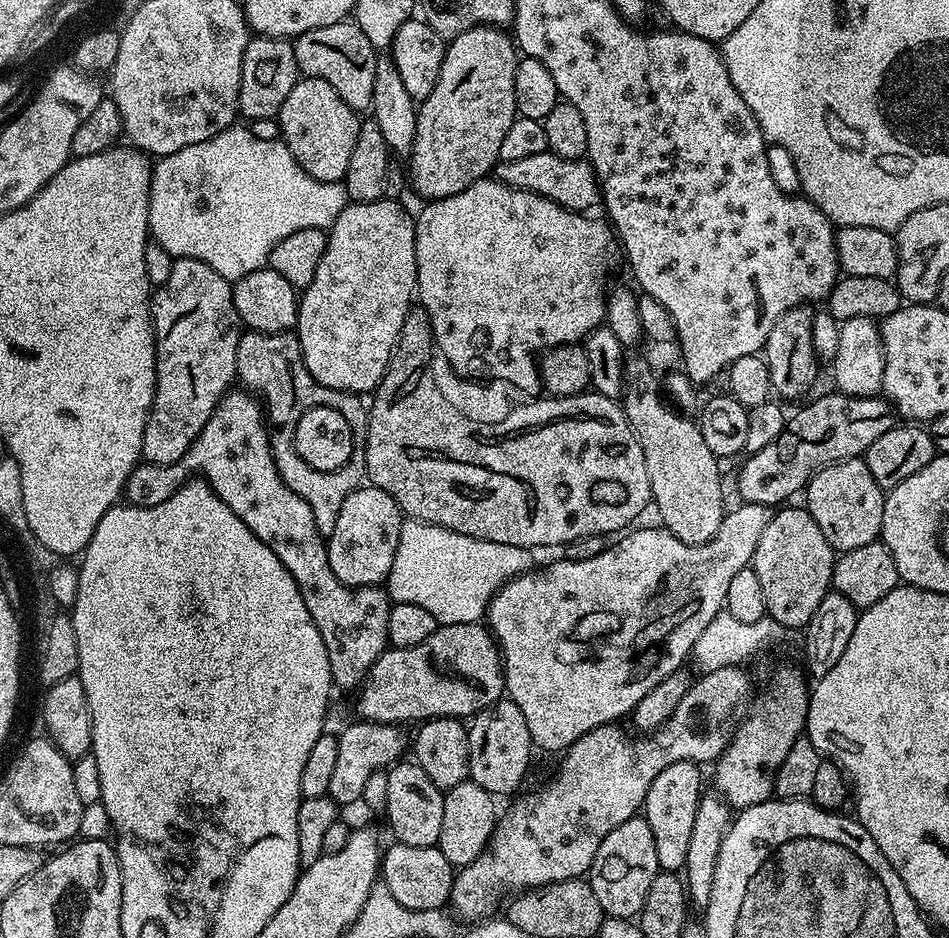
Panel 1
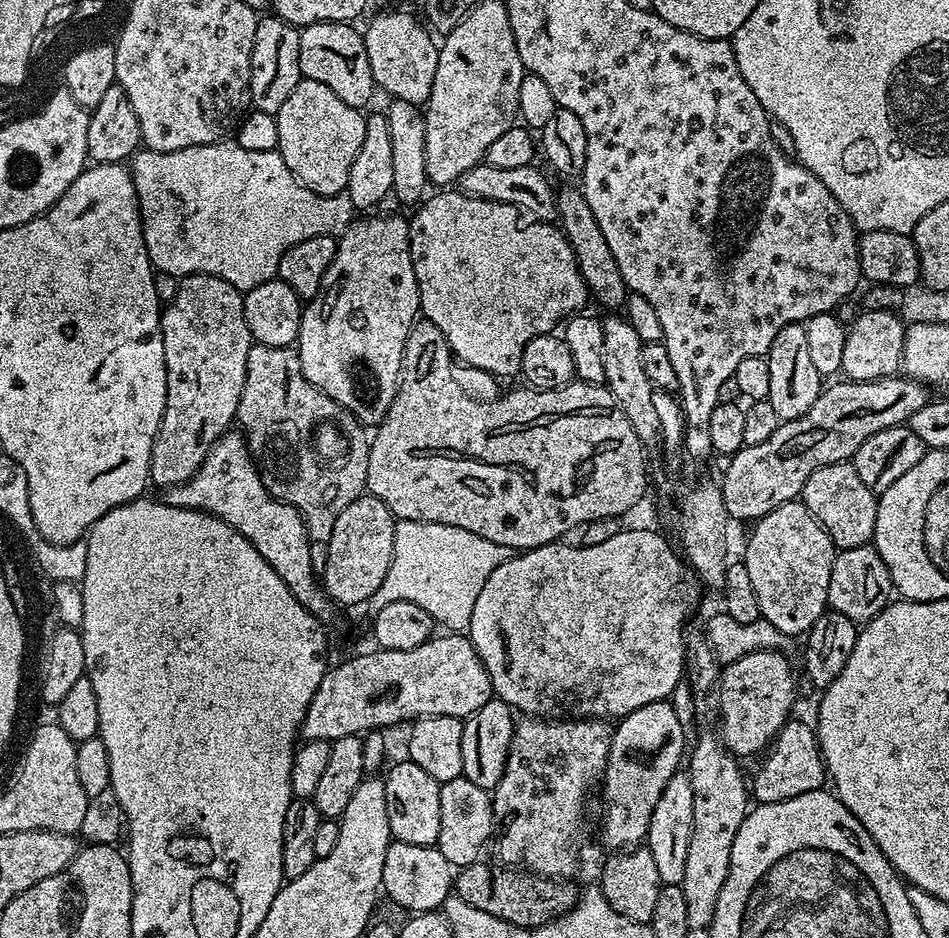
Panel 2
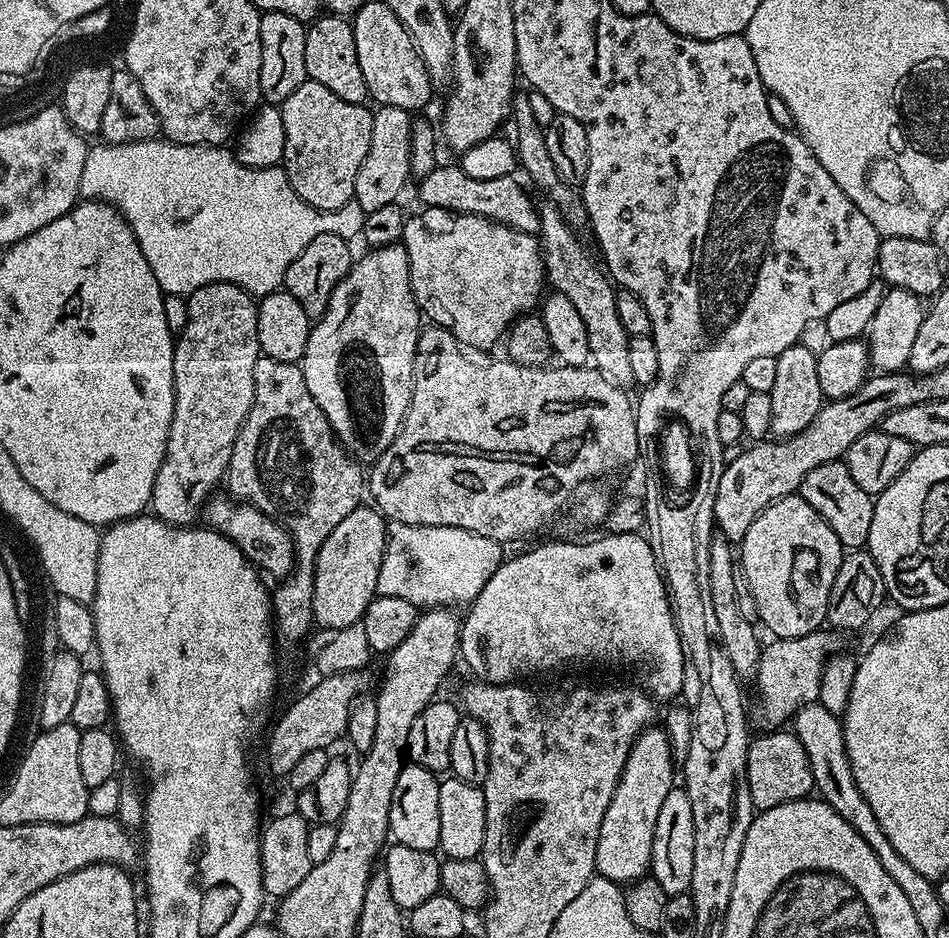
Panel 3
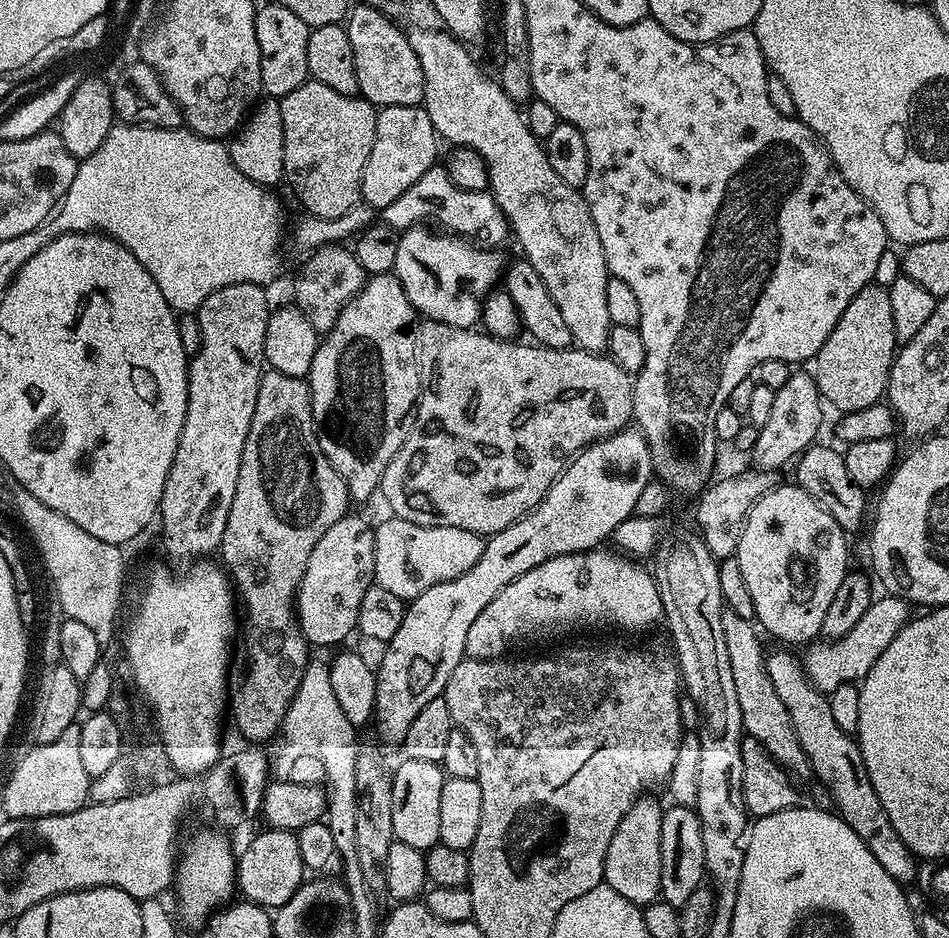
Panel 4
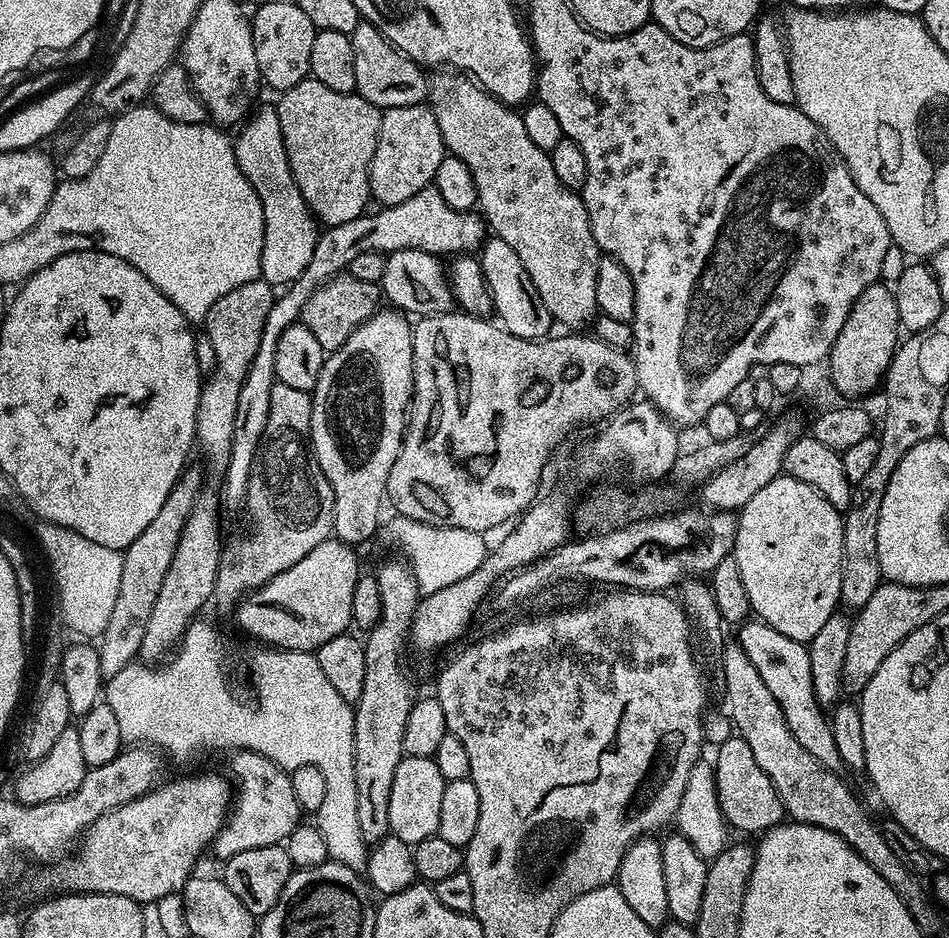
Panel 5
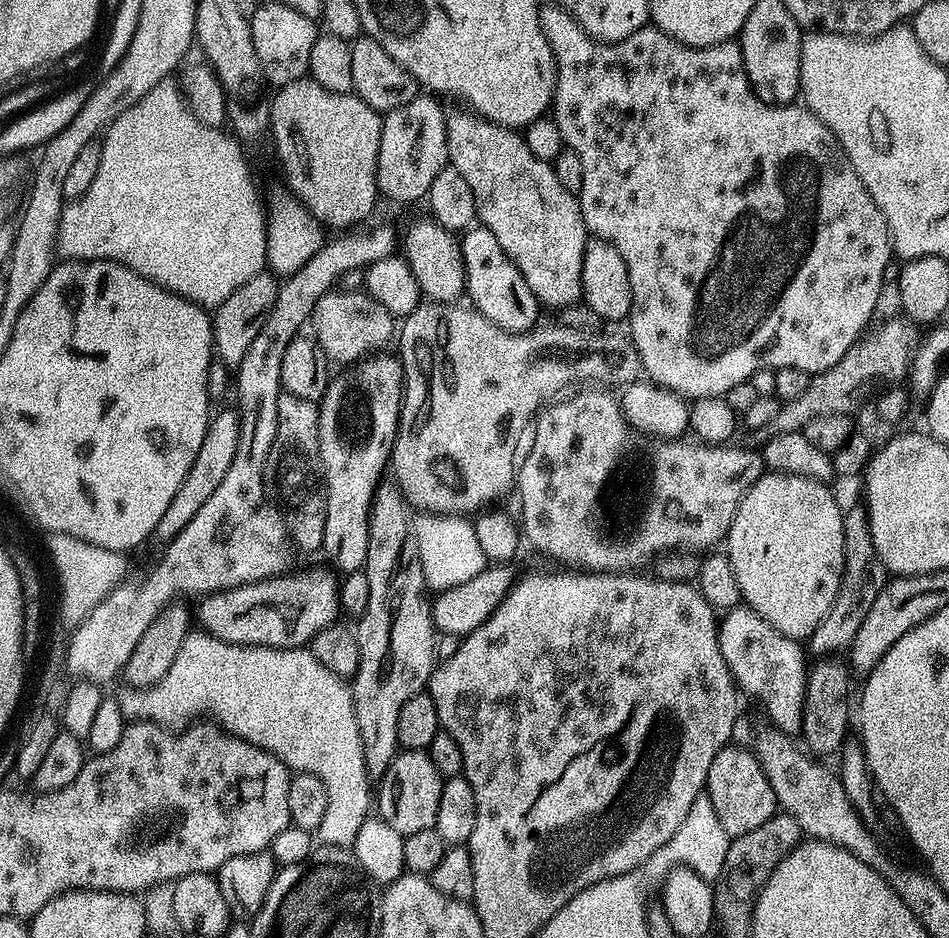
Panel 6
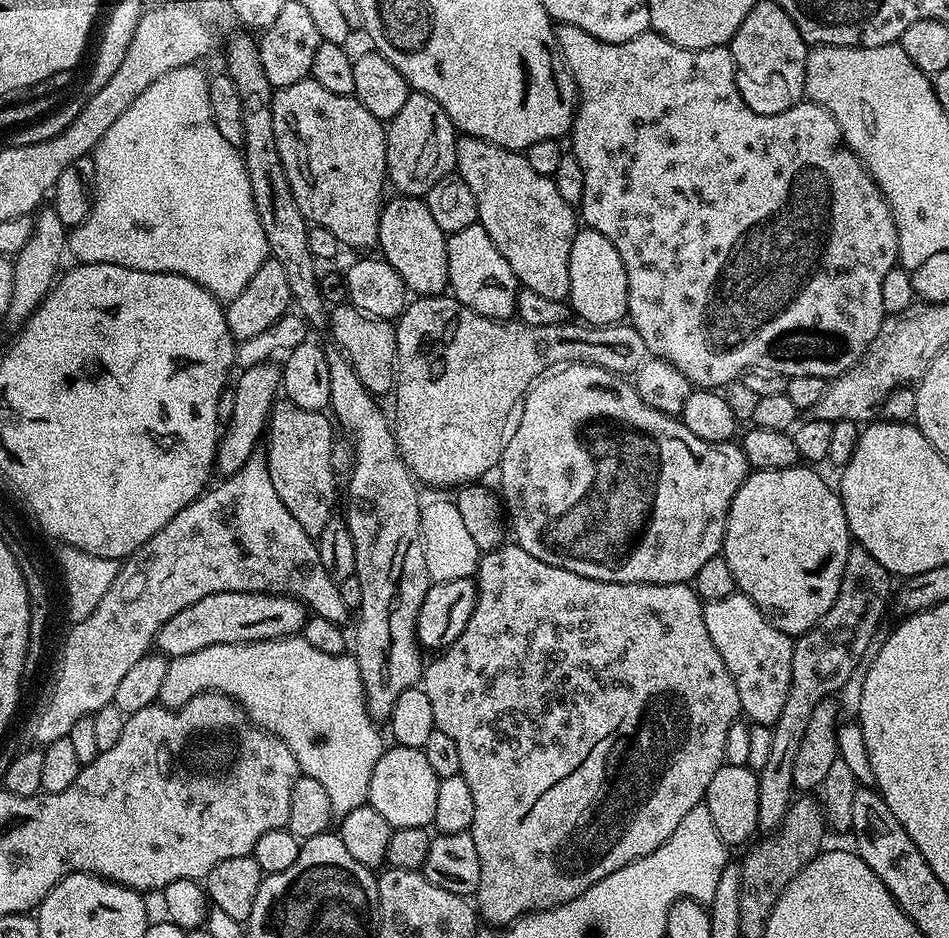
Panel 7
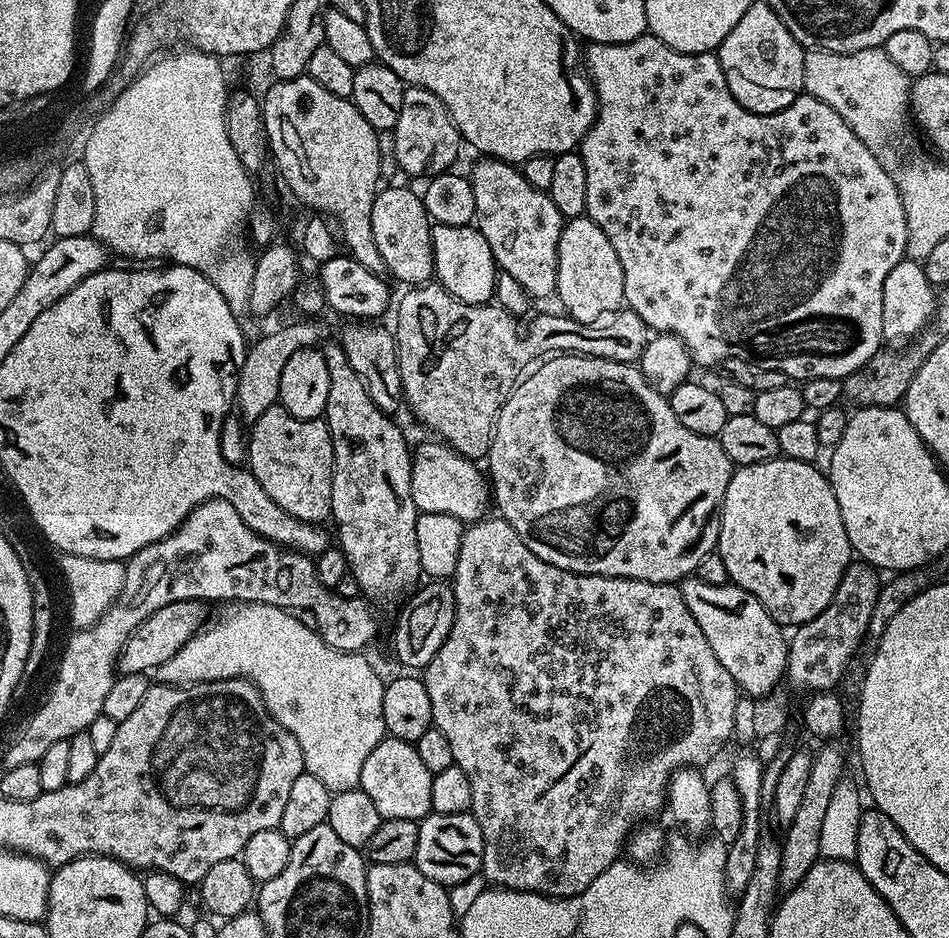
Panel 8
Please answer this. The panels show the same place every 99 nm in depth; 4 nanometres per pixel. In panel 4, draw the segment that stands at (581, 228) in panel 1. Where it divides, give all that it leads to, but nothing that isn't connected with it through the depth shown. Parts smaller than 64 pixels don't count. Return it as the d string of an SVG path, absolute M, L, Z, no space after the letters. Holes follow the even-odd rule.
M417 226L415 228L406 228L399 233L399 240L397 242L397 258L394 259L394 275L398 278L398 282L402 282L402 290L406 290L406 298L410 298L412 307L416 309L421 317L437 320L446 326L458 326L459 328L475 329L482 320L482 298L487 296L489 292L493 291L501 283L502 277L506 271L506 260L500 257L501 253L496 250L489 250L487 248L477 248L471 240L465 240L455 234L449 234L443 230L433 230L428 226Z

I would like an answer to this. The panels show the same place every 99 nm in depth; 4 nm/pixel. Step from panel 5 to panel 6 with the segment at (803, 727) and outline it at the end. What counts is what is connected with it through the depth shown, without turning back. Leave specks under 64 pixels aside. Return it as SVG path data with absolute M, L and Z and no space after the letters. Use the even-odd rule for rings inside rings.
M747 606L727 609L719 621L718 635L722 658L726 658L726 666L732 679L736 681L737 689L743 695L745 692L746 695L753 696L760 703L761 710L768 715L767 723L771 727L793 738L799 737L804 727L804 691L808 689L810 671L809 665L804 665L806 652L801 641L783 636L778 630L774 630L774 626L770 626L770 622L766 622L753 608Z

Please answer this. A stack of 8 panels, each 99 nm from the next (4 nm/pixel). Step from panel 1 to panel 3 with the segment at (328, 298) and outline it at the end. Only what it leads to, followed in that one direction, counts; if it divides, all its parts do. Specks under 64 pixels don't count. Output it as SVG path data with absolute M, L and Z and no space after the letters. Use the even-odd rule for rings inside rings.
M399 242L373 247L366 252L368 253L361 260L359 257L353 263L352 268L346 274L346 278L342 278L342 282L338 282L338 286L334 286L326 310L320 315L320 319L309 327L306 350L304 351L304 357L299 362L299 366L302 374L306 378L306 390L310 390L314 402L318 402L322 414L326 414L326 418L332 427L332 432L337 440L339 440L345 452L361 465L371 466L376 463L376 460L382 454L386 454L390 442L394 442L394 438L400 432L404 416L408 413L408 407L412 401L412 375L414 374L414 362L416 361L416 347L418 346L418 338L420 337L422 327L422 313L419 306L416 305L416 299L410 286L408 255L406 254L403 243Z

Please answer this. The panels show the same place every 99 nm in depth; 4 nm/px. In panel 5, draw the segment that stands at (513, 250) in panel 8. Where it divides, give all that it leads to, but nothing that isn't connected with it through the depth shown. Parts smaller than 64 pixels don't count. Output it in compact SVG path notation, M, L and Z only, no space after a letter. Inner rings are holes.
M455 70L433 71L427 103L434 118L438 118L438 130L442 130L445 149L451 155L462 158L462 162L470 166L470 174L474 174L479 215L484 217L485 225L494 235L502 238L502 242L518 254L522 266L526 266L526 274L530 274L530 282L534 282L542 302L546 302L546 310L550 310L553 321L557 325L565 324L568 330L583 329L580 328L583 324L591 325L598 312L594 282L598 278L598 262L602 253L594 242L581 193L562 186L558 174L554 174L551 155L538 150L538 146L530 142L526 126L522 126L520 112L503 104L497 96L491 96L471 76Z

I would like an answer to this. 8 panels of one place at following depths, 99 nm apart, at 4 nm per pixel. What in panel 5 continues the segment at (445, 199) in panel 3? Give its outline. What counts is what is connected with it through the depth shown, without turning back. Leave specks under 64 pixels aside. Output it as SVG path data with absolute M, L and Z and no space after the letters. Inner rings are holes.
M434 186L418 190L418 194L414 194L414 198L406 198L406 202L380 206L375 210L377 212L369 211L333 228L325 227L319 233L308 266L304 268L299 278L283 291L285 293L273 301L270 313L266 316L266 324L263 326L258 354L254 356L254 362L250 362L250 370L242 382L242 394L238 396L238 418L234 418L234 438L228 469L222 474L224 480L222 500L225 505L236 503L239 505L246 494L250 470L256 461L260 439L266 430L266 418L270 414L270 390L278 383L274 370L274 353L278 348L278 339L281 338L283 330L301 319L305 304L314 290L320 288L328 279L341 275L350 266L350 262L363 252L387 254L398 250L421 248L423 252L431 252L433 256L448 258L453 254L479 253L486 239L484 217L475 211L459 212L446 206L442 194L438 194Z

